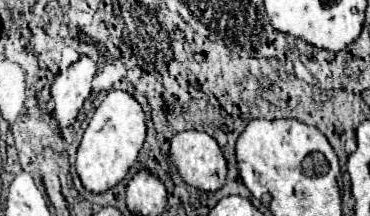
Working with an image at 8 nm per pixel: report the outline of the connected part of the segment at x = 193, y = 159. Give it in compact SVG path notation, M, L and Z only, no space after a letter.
M180 131L170 139L170 161L176 167L178 175L198 191L218 191L226 181L226 159L208 133L202 131Z

